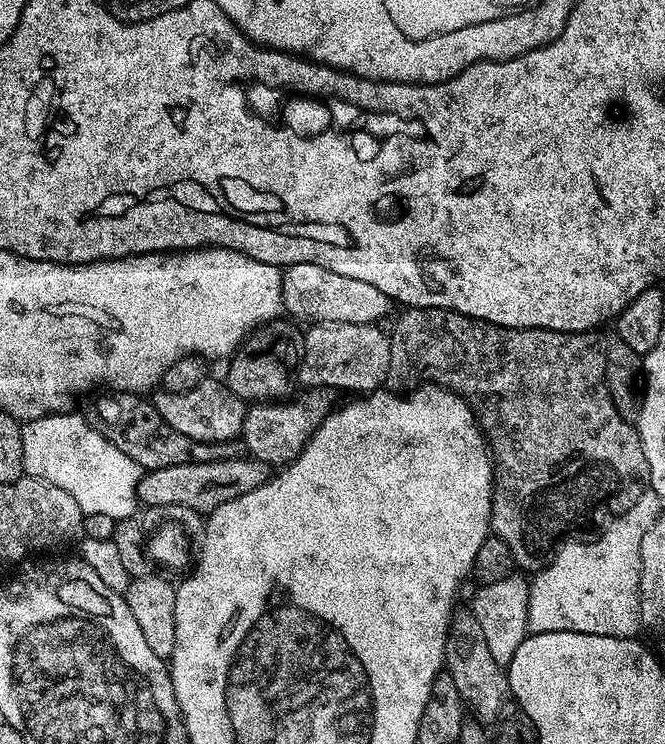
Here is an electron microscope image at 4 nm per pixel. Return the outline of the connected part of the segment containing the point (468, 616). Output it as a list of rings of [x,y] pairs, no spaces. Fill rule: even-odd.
[[[471,610],[457,611],[448,630],[448,650],[446,653],[446,672],[454,678],[464,707],[480,720],[492,720],[504,704],[504,696],[509,695],[508,678],[503,667],[497,665],[490,656],[483,637],[482,627]]]

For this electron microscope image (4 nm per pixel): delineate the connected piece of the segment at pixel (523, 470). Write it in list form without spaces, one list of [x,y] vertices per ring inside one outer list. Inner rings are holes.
[[[404,308],[401,316],[395,317],[396,325],[393,326],[388,341],[390,342],[390,370],[386,381],[387,387],[392,390],[411,390],[417,387],[418,382],[427,382],[429,384],[438,384],[441,388],[448,388],[450,391],[461,396],[465,403],[468,404],[470,410],[476,416],[476,423],[480,426],[480,431],[484,433],[484,439],[488,441],[488,450],[492,457],[492,519],[490,521],[491,531],[502,542],[506,542],[506,546],[510,546],[510,554],[512,555],[513,565],[521,573],[535,574],[540,572],[547,564],[551,564],[553,555],[558,546],[563,546],[569,542],[587,542],[597,535],[601,530],[607,528],[608,523],[616,520],[622,514],[626,514],[626,510],[630,510],[634,506],[634,502],[638,502],[638,498],[642,498],[642,494],[648,488],[648,467],[646,466],[646,454],[642,454],[642,442],[640,441],[640,433],[636,431],[636,425],[631,420],[624,420],[618,414],[618,410],[614,406],[614,402],[608,396],[608,375],[606,374],[606,366],[608,363],[604,360],[604,349],[601,341],[595,340],[595,335],[587,332],[559,332],[558,330],[542,330],[541,328],[503,328],[497,324],[487,324],[481,320],[475,320],[469,316],[464,316],[460,312],[455,312],[449,308]]]

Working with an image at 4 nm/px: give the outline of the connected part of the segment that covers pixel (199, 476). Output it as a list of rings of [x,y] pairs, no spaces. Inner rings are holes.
[[[225,458],[218,462],[196,462],[182,466],[162,466],[145,471],[137,484],[137,498],[141,505],[149,508],[174,506],[177,509],[190,507],[191,510],[207,514],[218,510],[222,502],[242,498],[250,490],[258,490],[270,479],[269,465],[260,460]]]

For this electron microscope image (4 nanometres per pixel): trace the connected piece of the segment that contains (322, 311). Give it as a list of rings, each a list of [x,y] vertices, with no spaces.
[[[290,264],[283,269],[282,302],[284,312],[293,321],[308,320],[309,325],[326,323],[375,325],[383,316],[391,317],[392,308],[394,309],[393,300],[382,294],[382,290],[374,290],[374,286],[358,282],[358,278],[345,278],[342,274],[334,274],[334,270],[322,270],[322,266],[313,264]]]

